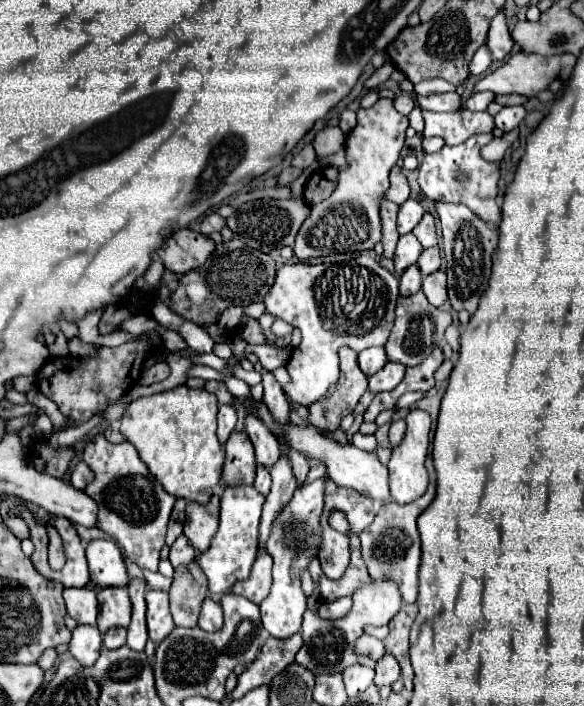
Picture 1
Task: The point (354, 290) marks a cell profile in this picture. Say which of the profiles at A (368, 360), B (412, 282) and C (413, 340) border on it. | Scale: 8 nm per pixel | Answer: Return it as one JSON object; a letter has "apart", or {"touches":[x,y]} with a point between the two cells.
{"A":{"touches":[371,347]},"B":{"touches":[398,287]},"C":{"touches":[394,320]}}

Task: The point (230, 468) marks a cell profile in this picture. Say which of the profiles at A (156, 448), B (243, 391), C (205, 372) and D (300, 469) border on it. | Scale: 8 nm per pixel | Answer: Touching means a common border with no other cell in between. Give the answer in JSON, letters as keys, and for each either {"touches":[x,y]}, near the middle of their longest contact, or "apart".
{"A":{"touches":[223,463]},"B":"apart","C":"apart","D":"apart"}

